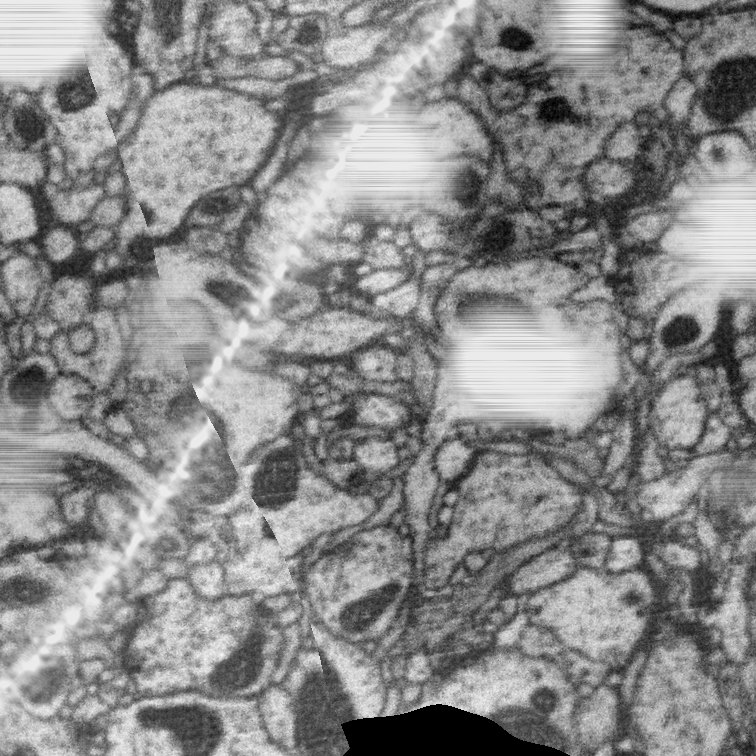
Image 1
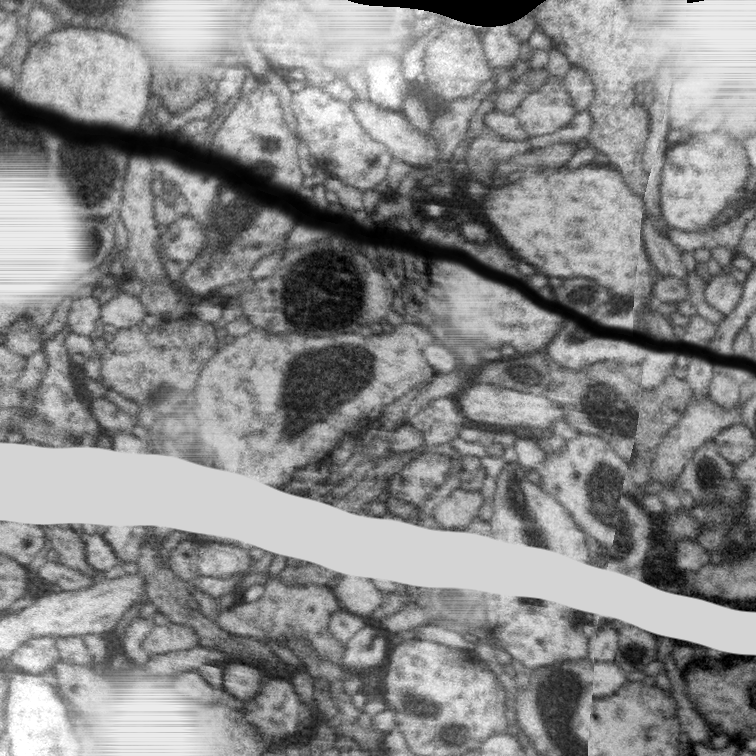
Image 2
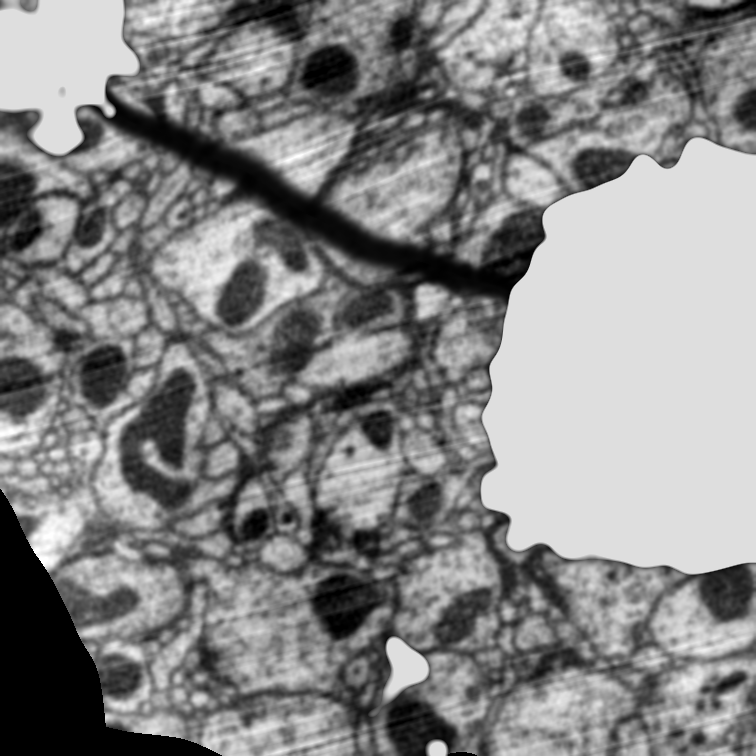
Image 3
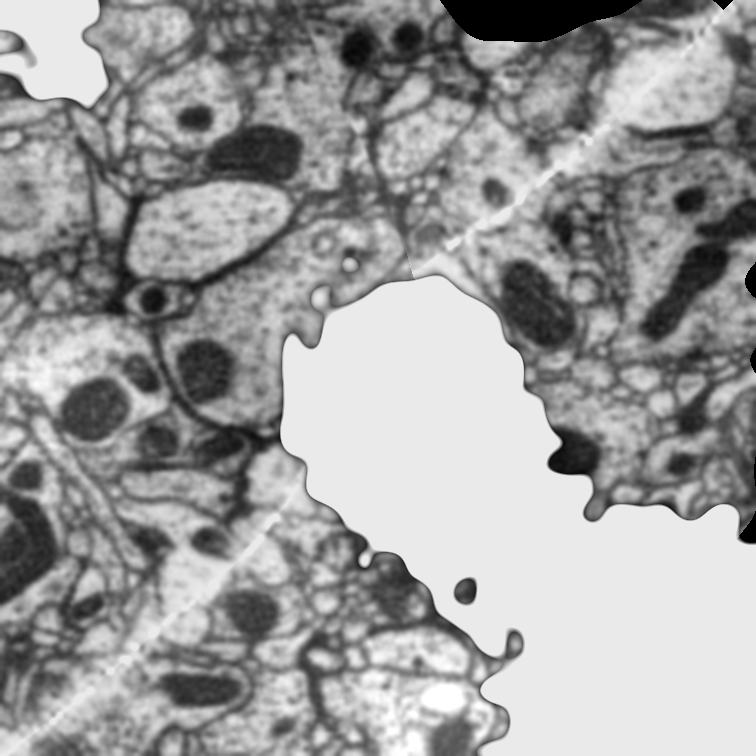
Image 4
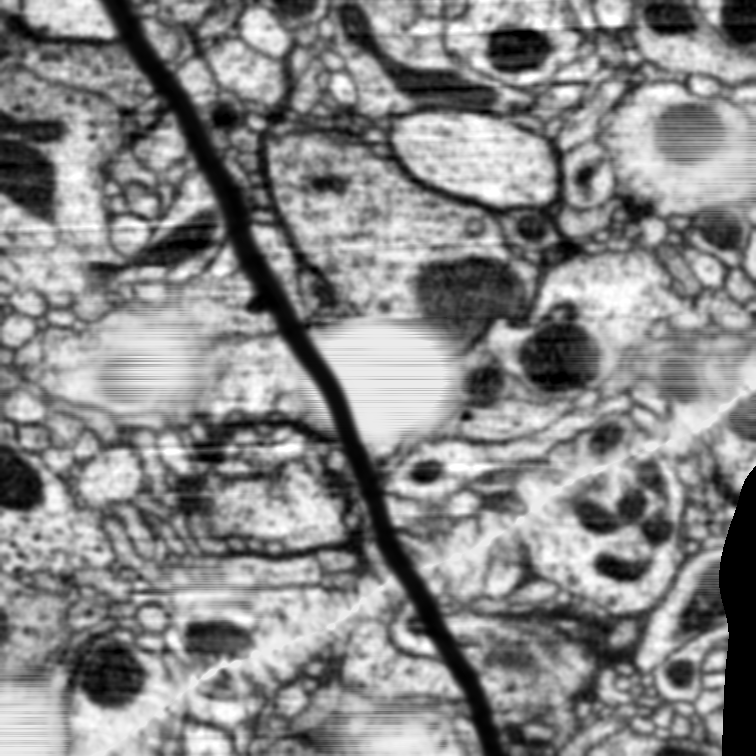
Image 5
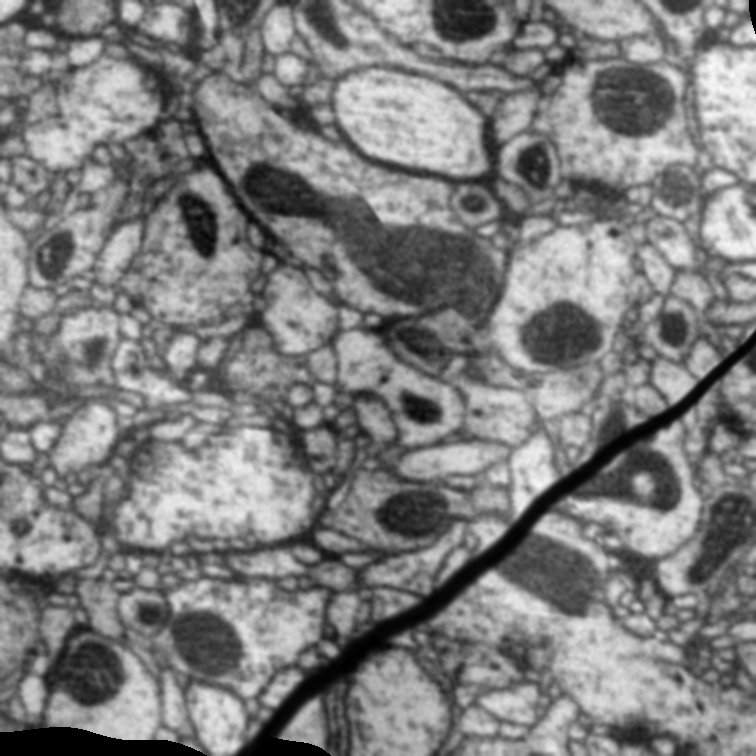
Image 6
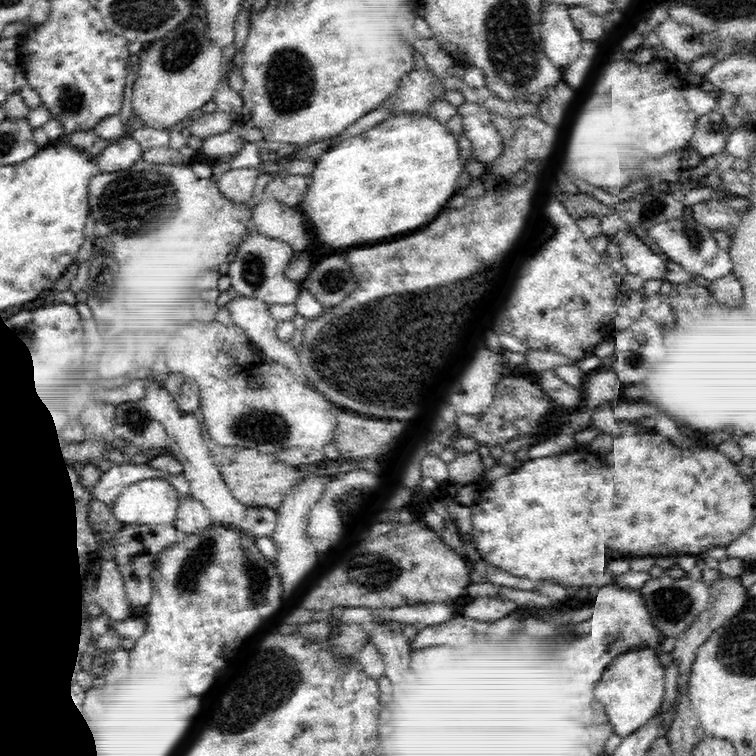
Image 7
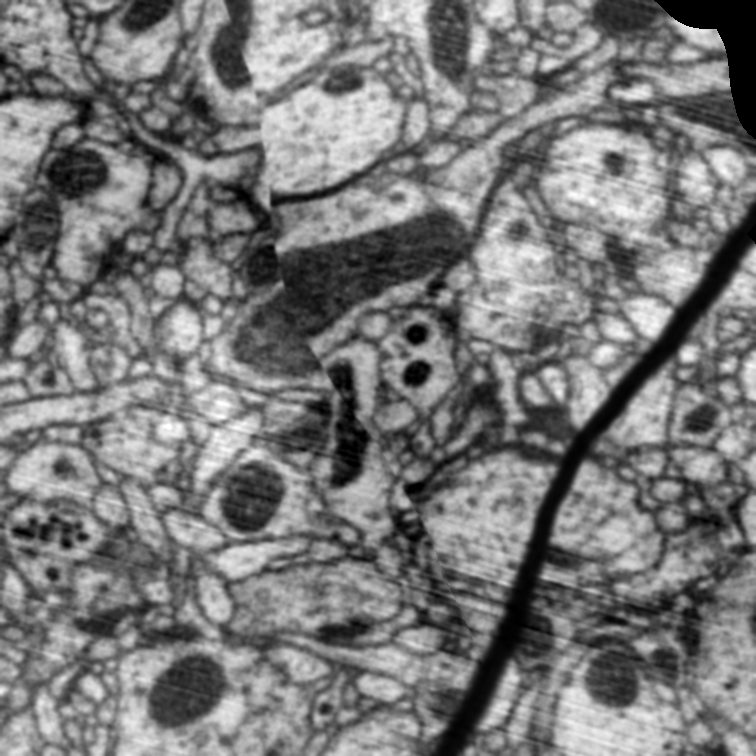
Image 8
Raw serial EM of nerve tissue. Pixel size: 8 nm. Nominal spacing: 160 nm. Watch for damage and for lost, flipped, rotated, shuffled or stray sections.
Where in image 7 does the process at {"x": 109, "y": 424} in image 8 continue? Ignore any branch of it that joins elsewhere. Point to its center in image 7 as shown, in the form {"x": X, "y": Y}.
{"x": 256, "y": 480}

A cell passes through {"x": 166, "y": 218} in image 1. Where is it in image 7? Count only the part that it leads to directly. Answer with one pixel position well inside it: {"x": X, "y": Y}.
{"x": 367, "y": 189}

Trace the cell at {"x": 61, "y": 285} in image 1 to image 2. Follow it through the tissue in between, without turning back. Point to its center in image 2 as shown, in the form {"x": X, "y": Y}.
{"x": 701, "y": 421}

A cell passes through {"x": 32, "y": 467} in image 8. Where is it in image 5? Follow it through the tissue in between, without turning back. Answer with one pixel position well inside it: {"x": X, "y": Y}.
{"x": 642, "y": 393}

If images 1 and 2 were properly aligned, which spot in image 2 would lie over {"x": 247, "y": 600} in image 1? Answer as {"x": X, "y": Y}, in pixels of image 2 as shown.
{"x": 572, "y": 678}

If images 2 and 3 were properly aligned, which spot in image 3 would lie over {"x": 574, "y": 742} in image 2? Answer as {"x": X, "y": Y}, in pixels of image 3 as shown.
{"x": 319, "y": 653}

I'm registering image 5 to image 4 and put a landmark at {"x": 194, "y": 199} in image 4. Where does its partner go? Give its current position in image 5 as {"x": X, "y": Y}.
{"x": 507, "y": 134}

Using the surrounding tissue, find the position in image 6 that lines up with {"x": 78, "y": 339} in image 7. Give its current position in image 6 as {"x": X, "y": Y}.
{"x": 713, "y": 225}

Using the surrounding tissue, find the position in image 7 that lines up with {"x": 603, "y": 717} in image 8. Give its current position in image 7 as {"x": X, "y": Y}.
{"x": 739, "y": 690}

